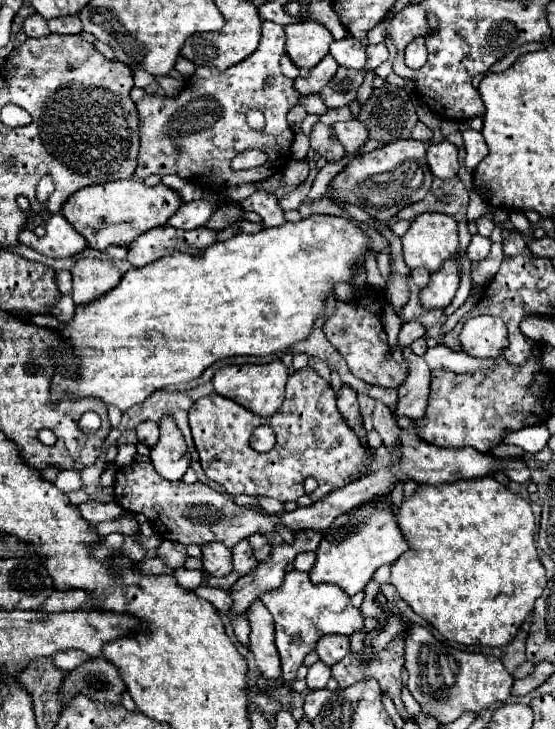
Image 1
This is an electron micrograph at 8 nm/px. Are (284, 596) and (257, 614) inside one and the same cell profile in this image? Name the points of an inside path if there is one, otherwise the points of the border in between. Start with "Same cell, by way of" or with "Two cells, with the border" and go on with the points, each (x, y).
Two cells, with the border (261, 601), (262, 604), (266, 606), (266, 608), (270, 611), (270, 614), (273, 616), (275, 626), (275, 643), (282, 667), (282, 679)

